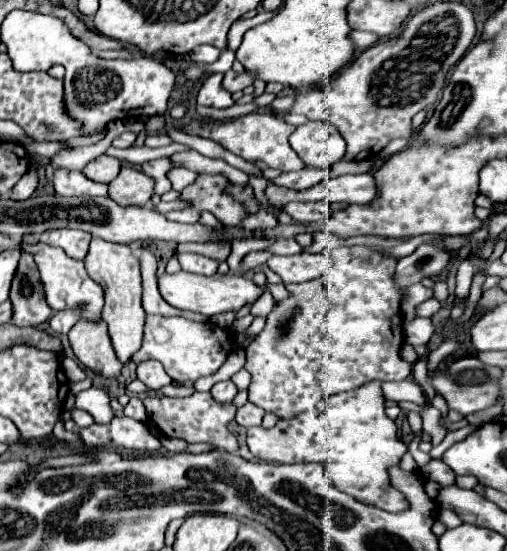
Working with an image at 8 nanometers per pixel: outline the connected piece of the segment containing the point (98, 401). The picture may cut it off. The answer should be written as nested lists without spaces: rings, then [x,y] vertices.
[[[98,388],[78,392],[76,394],[76,408],[90,412],[98,424],[106,424],[114,418],[114,410],[110,406],[110,396]]]

